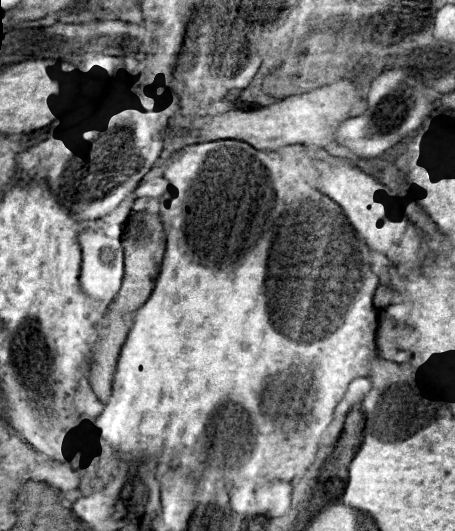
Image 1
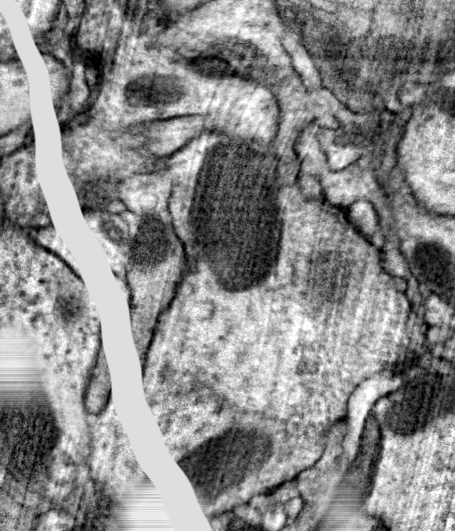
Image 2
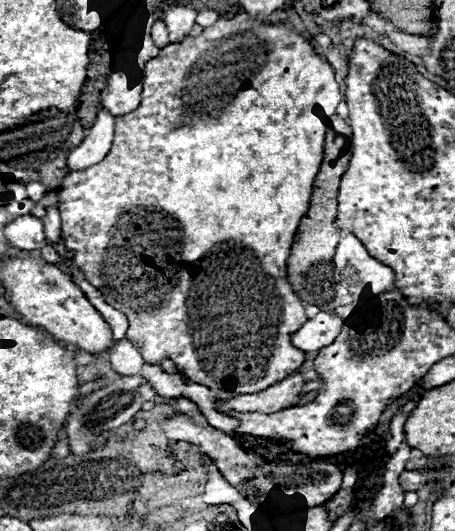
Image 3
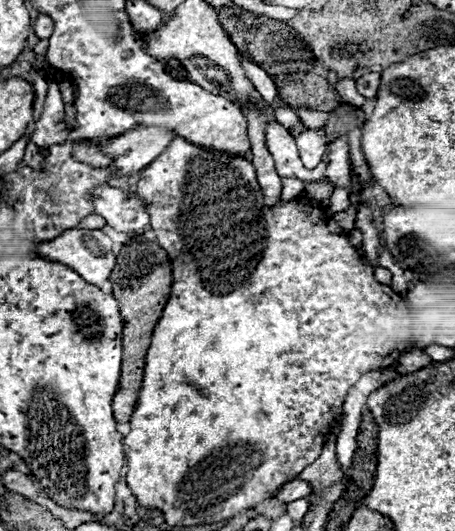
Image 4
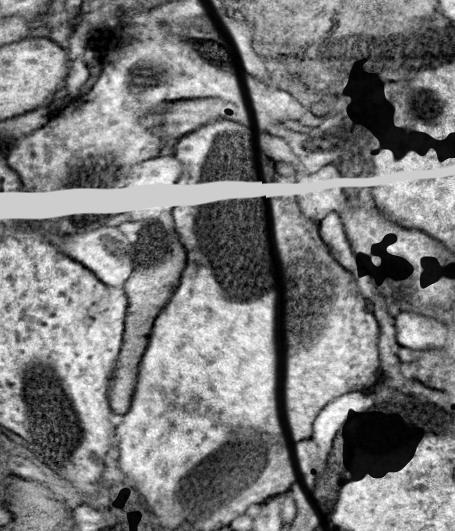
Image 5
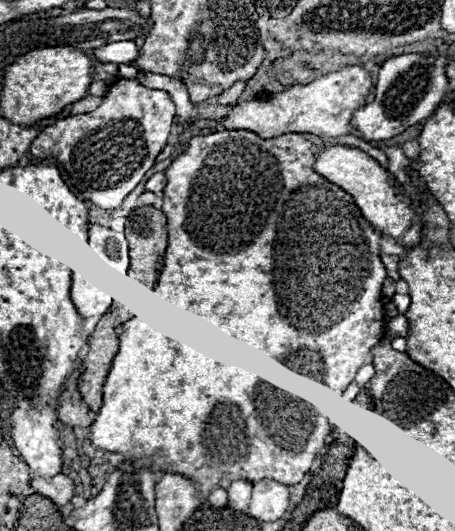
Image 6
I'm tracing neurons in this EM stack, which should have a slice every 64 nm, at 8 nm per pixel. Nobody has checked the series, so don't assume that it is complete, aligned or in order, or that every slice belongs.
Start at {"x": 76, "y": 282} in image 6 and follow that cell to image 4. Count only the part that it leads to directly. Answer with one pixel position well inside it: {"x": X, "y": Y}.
{"x": 89, "y": 252}

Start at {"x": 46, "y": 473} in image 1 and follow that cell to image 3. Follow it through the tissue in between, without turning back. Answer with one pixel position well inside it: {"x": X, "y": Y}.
{"x": 413, "y": 44}

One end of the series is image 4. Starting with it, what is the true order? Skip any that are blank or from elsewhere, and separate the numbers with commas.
4, 2, 5, 3, 1, 6

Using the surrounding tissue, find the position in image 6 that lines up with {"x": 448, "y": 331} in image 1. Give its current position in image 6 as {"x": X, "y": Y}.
{"x": 454, "y": 320}

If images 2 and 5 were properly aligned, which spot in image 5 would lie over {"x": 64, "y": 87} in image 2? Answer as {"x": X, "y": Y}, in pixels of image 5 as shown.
{"x": 60, "y": 71}

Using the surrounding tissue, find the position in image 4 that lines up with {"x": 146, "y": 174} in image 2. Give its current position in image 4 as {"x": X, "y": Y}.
{"x": 127, "y": 188}

